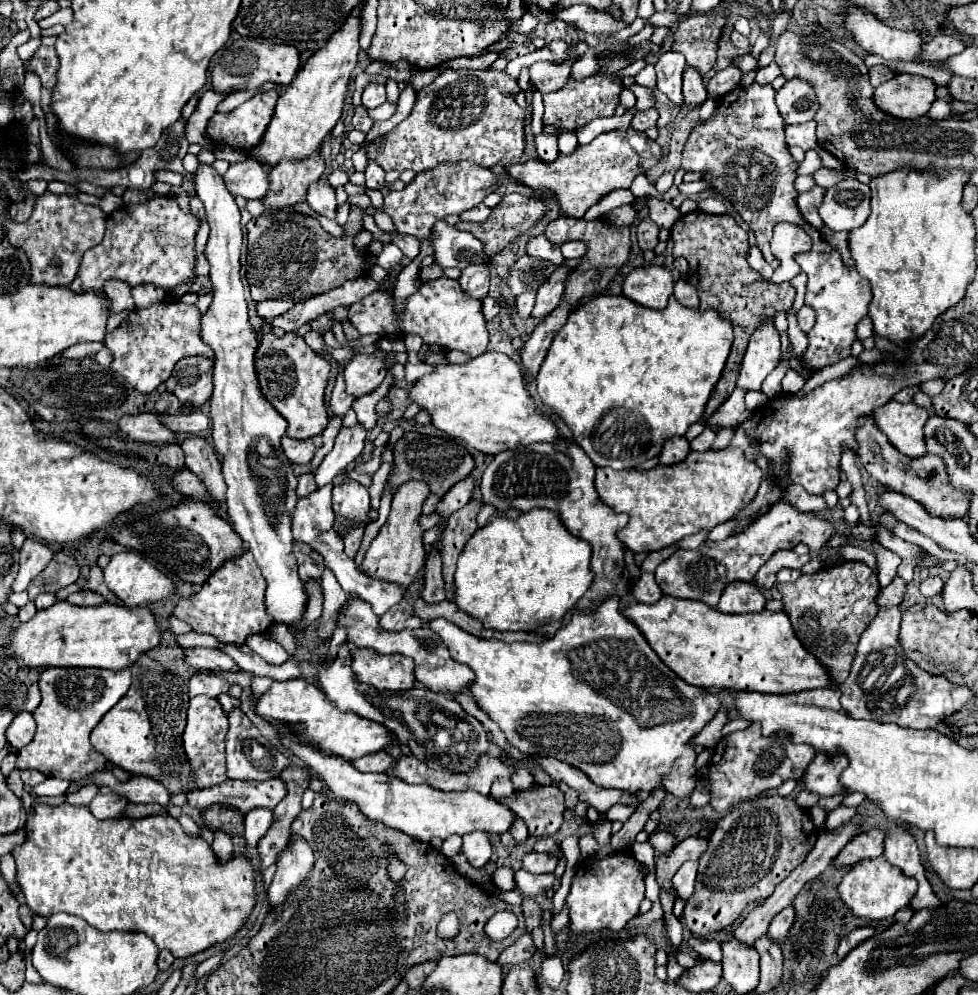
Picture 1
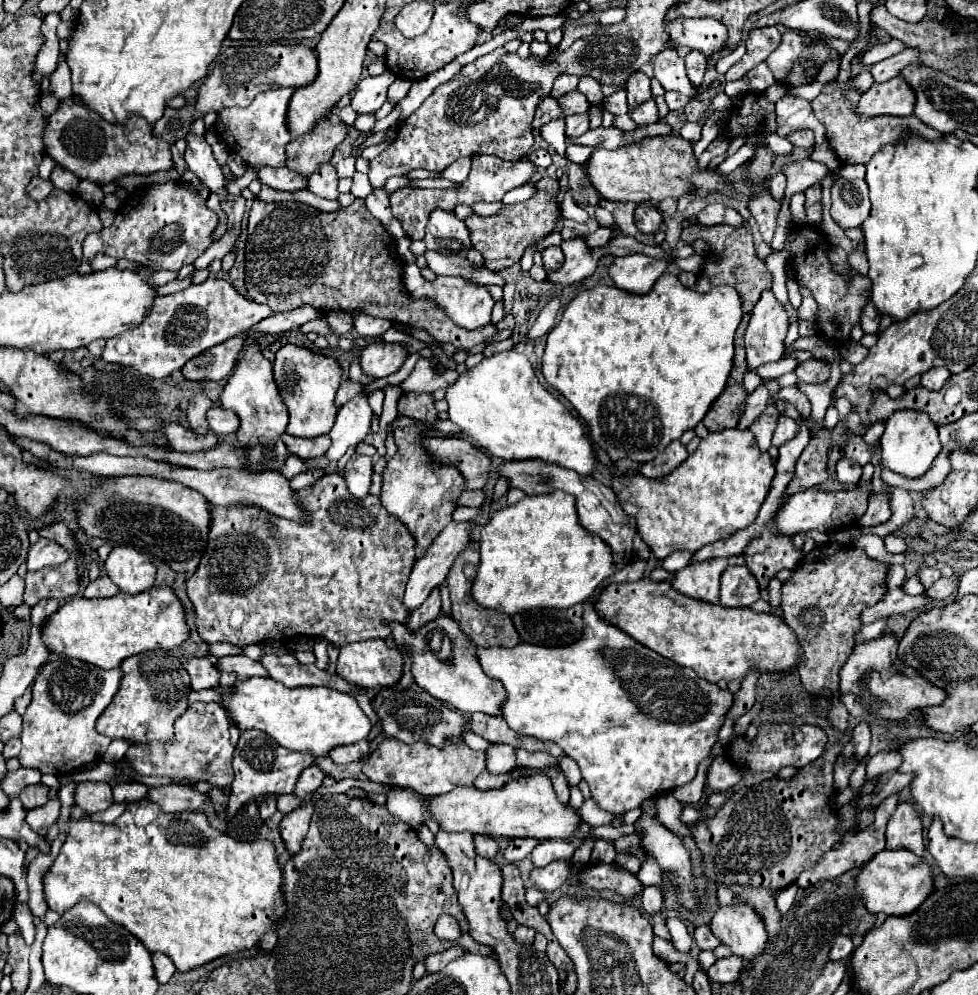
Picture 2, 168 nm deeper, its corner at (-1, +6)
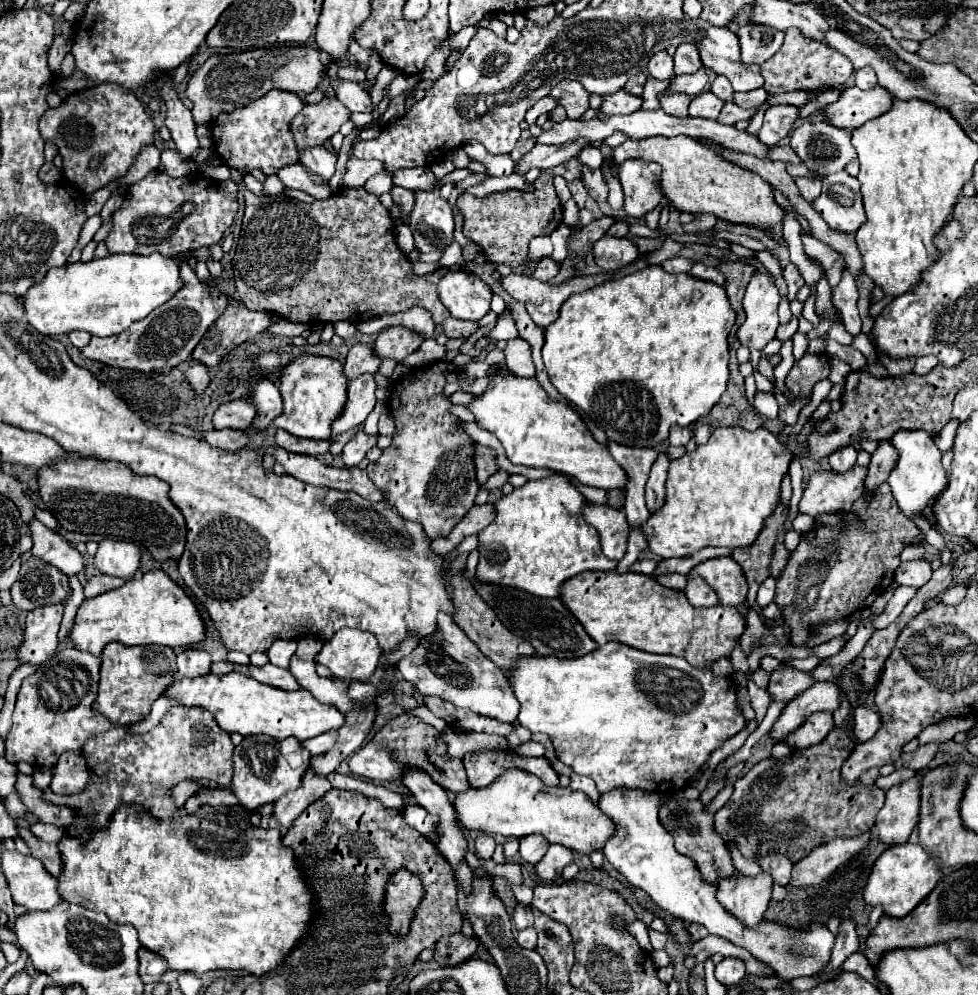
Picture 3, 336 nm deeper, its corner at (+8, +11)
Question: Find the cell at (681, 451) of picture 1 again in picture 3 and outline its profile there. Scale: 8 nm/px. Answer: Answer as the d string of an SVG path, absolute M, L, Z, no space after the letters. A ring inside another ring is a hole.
M660 452L658 460L654 462L654 466L650 470L650 478L646 484L646 508L650 508L650 512L658 512L664 506L668 464L670 464L670 460L668 460L666 452Z

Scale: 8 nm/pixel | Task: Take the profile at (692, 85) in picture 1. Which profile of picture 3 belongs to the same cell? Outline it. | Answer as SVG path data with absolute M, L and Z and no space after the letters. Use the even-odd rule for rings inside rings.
M680 44L674 54L674 72L676 74L694 74L702 66L698 48L694 44Z

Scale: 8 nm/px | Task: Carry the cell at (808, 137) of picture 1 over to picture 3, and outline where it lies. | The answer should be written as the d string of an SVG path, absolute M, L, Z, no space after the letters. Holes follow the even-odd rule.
M826 122L800 124L790 136L790 146L802 164L818 176L844 170L848 162L856 160L856 152L850 144L850 132Z

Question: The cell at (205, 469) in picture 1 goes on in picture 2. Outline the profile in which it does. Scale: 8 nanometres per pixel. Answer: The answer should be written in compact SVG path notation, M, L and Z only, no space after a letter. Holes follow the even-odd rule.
M197 393L191 403L189 403L189 409L187 409L187 421L189 421L189 427L193 433L199 433L199 435L205 435L209 431L207 427L207 421L205 421L205 411L211 407L211 401L205 397L205 393Z

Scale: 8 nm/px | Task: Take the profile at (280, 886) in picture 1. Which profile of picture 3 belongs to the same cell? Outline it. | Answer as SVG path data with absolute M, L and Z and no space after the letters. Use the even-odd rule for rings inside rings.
M308 768L302 776L300 786L294 792L286 792L276 804L274 804L274 816L280 822L282 828L288 828L294 818L298 818L314 800L322 798L330 790L330 782L326 776L320 776Z

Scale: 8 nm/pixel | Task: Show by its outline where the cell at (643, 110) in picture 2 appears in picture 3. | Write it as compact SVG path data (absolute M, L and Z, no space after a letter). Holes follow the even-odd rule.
M618 90L616 94L602 96L600 110L608 116L616 116L616 114L636 112L636 110L640 110L640 106L642 106L642 98L626 92L626 90Z

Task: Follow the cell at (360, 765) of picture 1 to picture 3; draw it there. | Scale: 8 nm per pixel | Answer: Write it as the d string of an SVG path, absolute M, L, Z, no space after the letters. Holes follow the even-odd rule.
M324 732L324 734L320 734L320 736L312 738L312 740L302 742L302 746L304 746L312 756L316 756L316 754L326 752L330 746L334 746L334 740L336 740L336 732Z

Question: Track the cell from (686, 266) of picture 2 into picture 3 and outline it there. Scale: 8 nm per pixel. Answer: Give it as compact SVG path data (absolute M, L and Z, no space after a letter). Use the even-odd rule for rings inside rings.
M602 236L598 242L594 242L592 254L602 270L616 270L628 266L640 256L638 248L630 238L614 238L614 236Z

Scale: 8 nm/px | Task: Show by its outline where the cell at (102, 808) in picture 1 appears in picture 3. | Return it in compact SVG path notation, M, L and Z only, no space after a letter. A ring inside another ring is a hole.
M64 752L56 766L52 768L52 782L50 790L56 794L78 794L86 786L86 780L90 778L86 768L80 768L74 764L74 756L82 756L80 752Z

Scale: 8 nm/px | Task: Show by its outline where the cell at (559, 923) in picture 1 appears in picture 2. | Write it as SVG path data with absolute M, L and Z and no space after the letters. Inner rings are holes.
M547 839L547 841L541 841L531 851L531 859L535 867L545 867L553 861L571 861L573 851L575 851L573 843L567 843L563 839Z

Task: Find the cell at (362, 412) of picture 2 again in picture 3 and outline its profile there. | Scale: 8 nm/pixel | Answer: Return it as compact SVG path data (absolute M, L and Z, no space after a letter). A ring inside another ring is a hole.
M364 374L348 382L348 402L342 416L332 424L332 440L338 432L346 432L362 424L376 406L376 380L374 374Z

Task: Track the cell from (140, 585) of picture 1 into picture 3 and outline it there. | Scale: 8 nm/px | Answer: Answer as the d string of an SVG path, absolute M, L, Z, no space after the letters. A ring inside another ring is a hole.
M104 538L98 544L94 566L102 574L130 580L136 574L138 564L140 564L140 548L136 544L126 540L112 540L112 538Z

